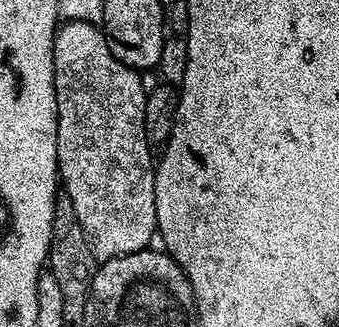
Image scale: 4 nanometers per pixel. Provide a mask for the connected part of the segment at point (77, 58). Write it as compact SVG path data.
M62 21L53 36L53 71L55 72L55 96L57 97L57 172L64 197L71 200L75 208L75 216L79 216L79 224L87 236L93 255L98 260L127 256L131 252L139 252L150 245L149 242L157 234L157 217L155 216L155 154L152 154L151 143L145 131L145 96L147 86L141 83L142 75L127 64L123 64L111 52L109 39L104 29L91 22Z

